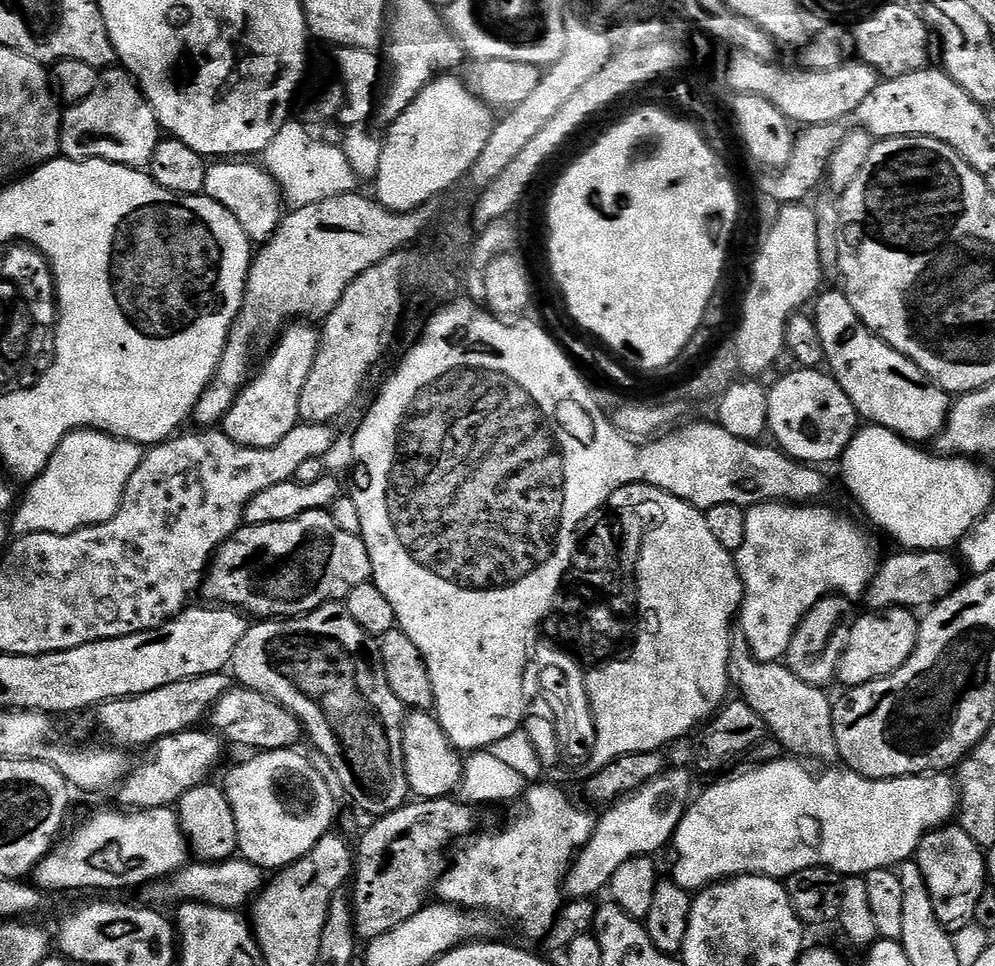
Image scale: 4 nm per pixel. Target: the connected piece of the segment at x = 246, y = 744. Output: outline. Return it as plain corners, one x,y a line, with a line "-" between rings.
239,686
229,687
222,698
212,707
210,713
211,731
229,745
237,744
240,748
252,748
253,753
273,752
283,748
292,750
297,747
299,740
305,739
304,727
290,710
274,702
266,694
258,694
258,690
250,690

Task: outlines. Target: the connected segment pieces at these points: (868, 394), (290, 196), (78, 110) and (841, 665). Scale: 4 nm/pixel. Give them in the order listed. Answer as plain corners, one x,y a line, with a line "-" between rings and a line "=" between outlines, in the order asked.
821,291
815,304
814,319
818,338
822,338
824,364
856,407
857,417
869,425
889,428
909,442
933,441
948,420
949,393
932,383
913,360
898,354
898,350
872,333
858,318
843,291
=
297,120
285,123
262,153
263,167
274,177
283,201
291,208
313,205
357,189
359,179
339,145
316,140
=
109,71
103,83
86,99
71,105
63,113
60,126
60,151
70,160
109,160
115,164
125,164
127,168
143,169
150,162
154,150
160,145
162,129
156,121
154,110
144,99
143,92
127,75
117,72
=
882,608
868,610
865,613
865,616
851,621
848,641
844,643
844,649
839,653
836,680
844,683
845,689
857,688
896,672
910,658
920,633
917,617
912,617
915,615
907,608

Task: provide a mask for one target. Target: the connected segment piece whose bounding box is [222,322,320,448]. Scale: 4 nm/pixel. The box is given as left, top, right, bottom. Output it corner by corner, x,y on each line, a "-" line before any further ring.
289,323
271,345
272,353
265,358
264,365
255,369
254,375
224,416
222,431
226,438
251,448
269,448
282,442
282,438
286,438
286,434
301,423
298,398
302,398
302,386
306,386
319,345
320,333
311,323

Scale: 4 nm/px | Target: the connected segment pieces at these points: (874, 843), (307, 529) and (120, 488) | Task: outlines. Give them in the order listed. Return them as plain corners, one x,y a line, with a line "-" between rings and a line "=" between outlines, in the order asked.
785,758
778,762
761,764
751,770
744,770
741,776
736,776
733,780
724,780
721,784
716,784
713,788
708,788
700,797
693,799
688,805
687,812
684,813
682,822
676,828
674,837
674,848
676,844
676,865
670,872
671,879
675,880
679,888
685,888
689,894
695,894
701,888
708,887
709,884
716,883
717,880
728,880
732,876
769,876
781,882
787,881
788,877
798,874
798,870
807,868
831,868
833,872
841,877
864,876
869,872
879,868
895,869
906,860
913,859
916,848
920,844
920,839
933,828
947,825
948,820
957,815
958,812
958,792
954,787
954,780
948,774
925,774
922,776
903,776
893,780
871,780
869,776
859,776
851,770
844,772
824,772
821,776
815,776
799,759
=
321,510
319,512
307,512
306,514
298,514
298,518
290,518
286,522
270,522
269,524
244,524
238,529
238,531
217,550
215,556
212,557
211,564
208,565
208,570
204,574
204,582
202,585
202,596
205,596
205,601
211,602
216,606
227,606
229,608
235,608
237,610
243,610
249,617
259,618
261,621
274,620
277,618
291,618
294,616
303,616
305,612
312,612
315,608
321,608
324,604
331,604
333,602
343,602
344,599
350,594
350,590
354,590
354,586
362,586
369,583
372,580
372,563
370,562
370,554
366,550
364,541
359,536
354,534
346,534
342,530
338,530
338,526
334,523
331,511
=
72,432
60,443
58,450
54,450
43,474
27,485
28,493
22,496
11,517
13,520
10,520
11,535
18,537
43,532
70,534
114,518
122,502
126,482
130,482
130,474
134,474
134,470
138,470
138,466
144,461
144,453
145,449
141,445
129,440
120,440
117,436
108,435
107,432

